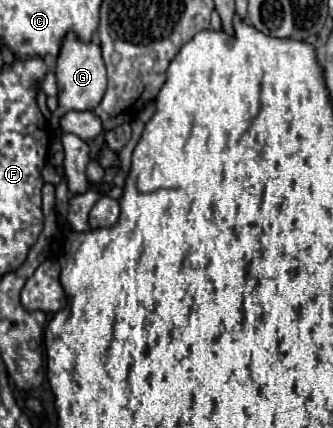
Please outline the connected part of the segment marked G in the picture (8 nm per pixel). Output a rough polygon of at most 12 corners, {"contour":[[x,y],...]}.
{"contour":[[68,34],[58,110],[94,110],[106,90],[100,46]]}

